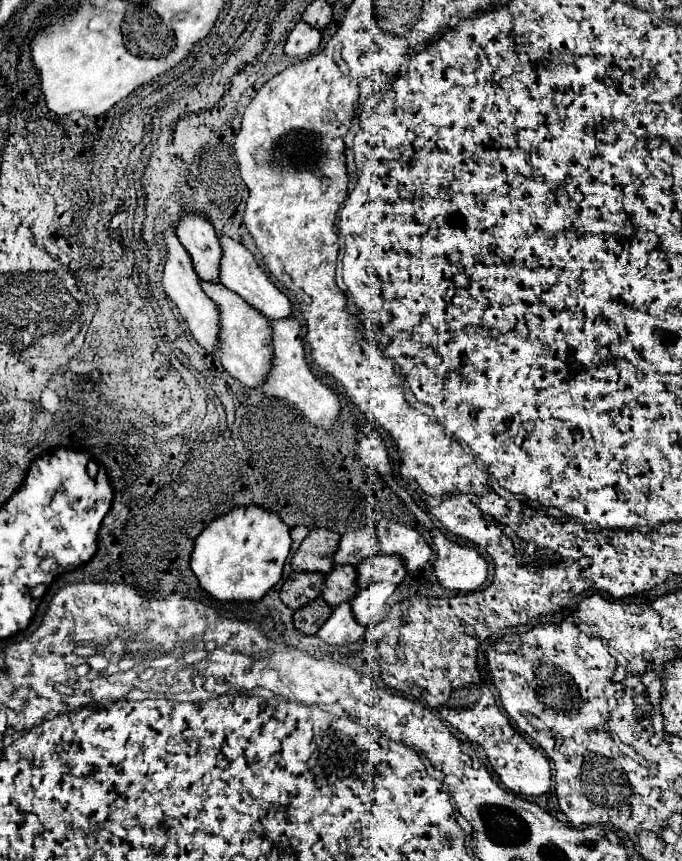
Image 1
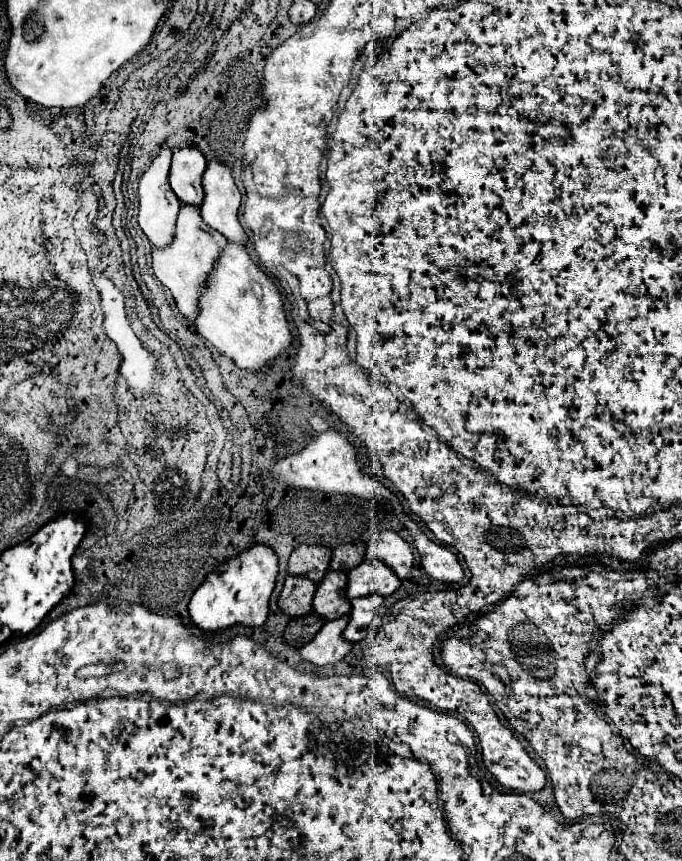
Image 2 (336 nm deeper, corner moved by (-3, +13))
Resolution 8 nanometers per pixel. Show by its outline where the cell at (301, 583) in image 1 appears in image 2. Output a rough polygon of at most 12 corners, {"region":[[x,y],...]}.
{"region":[[288,575],[280,593],[288,617],[312,611],[316,585]]}

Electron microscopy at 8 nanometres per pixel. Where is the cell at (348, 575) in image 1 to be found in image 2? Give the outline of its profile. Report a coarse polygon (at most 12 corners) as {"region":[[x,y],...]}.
{"region":[[328,571],[318,583],[314,611],[324,619],[350,613],[346,573]]}

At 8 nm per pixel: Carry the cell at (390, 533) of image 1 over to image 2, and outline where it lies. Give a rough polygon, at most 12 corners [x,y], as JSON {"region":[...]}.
{"region":[[380,531],[366,561],[382,561],[404,581],[414,555],[398,533]]}

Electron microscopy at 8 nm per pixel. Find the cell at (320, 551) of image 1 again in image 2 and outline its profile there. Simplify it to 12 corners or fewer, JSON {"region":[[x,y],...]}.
{"region":[[300,545],[292,551],[288,573],[320,583],[332,551]]}

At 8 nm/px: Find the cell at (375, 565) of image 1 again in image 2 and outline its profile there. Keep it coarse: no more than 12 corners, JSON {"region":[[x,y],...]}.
{"region":[[384,563],[348,571],[348,599],[392,595],[400,579]]}

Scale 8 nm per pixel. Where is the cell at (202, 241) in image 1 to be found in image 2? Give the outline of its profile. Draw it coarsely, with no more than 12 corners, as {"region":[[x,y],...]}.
{"region":[[178,147],[170,187],[182,203],[198,203],[206,169],[202,151]]}

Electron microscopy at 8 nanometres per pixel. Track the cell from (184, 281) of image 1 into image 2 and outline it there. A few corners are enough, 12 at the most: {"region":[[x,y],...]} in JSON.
{"region":[[164,147],[140,177],[138,223],[150,243],[172,239],[180,199]]}

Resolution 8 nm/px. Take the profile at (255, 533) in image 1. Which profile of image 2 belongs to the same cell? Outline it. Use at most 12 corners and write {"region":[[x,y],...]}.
{"region":[[254,545],[196,589],[202,631],[260,627],[278,559]]}

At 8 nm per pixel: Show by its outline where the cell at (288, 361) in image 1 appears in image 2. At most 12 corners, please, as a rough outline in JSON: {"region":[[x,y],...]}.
{"region":[[228,241],[198,335],[264,371],[292,341],[278,287]]}

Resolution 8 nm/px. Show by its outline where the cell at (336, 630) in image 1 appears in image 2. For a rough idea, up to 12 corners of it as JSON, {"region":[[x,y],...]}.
{"region":[[348,615],[328,621],[300,649],[318,667],[342,661],[352,643],[342,637]]}

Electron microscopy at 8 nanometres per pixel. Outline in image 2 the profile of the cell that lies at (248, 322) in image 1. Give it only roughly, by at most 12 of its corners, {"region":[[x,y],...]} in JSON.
{"region":[[180,207],[172,243],[152,247],[154,275],[196,319],[196,299],[226,237]]}

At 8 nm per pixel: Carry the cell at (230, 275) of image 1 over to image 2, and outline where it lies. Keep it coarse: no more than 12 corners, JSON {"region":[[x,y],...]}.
{"region":[[228,165],[202,175],[202,219],[228,241],[246,243],[242,195]]}

